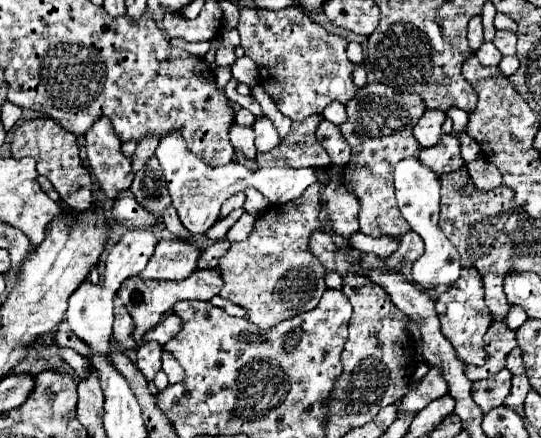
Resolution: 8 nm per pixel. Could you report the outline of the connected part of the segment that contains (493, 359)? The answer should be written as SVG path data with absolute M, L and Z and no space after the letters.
M491 323L483 340L487 353L485 365L483 367L473 367L473 365L465 367L465 375L471 381L487 379L493 373L499 373L505 367L505 359L507 359L509 351L517 347L515 331L509 331L505 323Z

